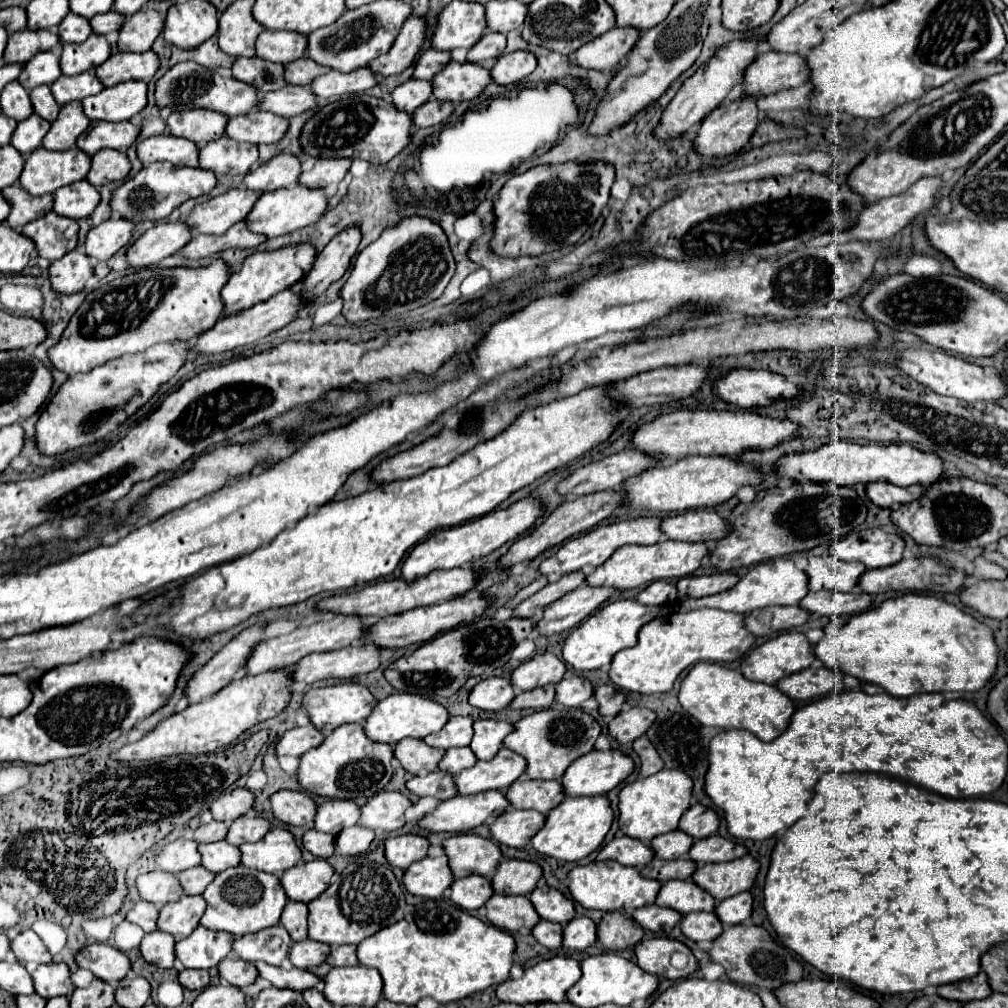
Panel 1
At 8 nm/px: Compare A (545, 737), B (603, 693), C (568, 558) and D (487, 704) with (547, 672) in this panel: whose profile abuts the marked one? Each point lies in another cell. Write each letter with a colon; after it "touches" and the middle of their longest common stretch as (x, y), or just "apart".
A: apart
B: apart
C: apart
D: touches (511, 684)

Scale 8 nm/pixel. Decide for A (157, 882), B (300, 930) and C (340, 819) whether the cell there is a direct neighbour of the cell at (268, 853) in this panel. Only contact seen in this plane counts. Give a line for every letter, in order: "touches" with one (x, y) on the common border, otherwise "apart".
A: apart
B: apart
C: apart

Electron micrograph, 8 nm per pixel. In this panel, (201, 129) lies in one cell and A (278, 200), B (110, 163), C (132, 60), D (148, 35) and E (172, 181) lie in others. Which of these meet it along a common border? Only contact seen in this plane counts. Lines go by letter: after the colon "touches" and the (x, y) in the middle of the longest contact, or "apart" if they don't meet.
A: apart
B: apart
C: apart
D: apart
E: apart

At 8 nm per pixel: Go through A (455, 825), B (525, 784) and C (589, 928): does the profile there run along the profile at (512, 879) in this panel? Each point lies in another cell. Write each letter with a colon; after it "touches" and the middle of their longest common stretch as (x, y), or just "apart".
A: apart
B: apart
C: apart

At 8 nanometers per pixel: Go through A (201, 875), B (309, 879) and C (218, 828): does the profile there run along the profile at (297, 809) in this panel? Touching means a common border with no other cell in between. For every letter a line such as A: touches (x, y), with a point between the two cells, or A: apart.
A: apart
B: apart
C: apart

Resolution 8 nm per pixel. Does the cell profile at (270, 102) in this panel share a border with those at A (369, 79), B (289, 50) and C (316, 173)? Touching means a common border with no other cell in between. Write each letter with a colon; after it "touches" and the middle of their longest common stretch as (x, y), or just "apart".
A: touches (312, 92)
B: apart
C: apart

